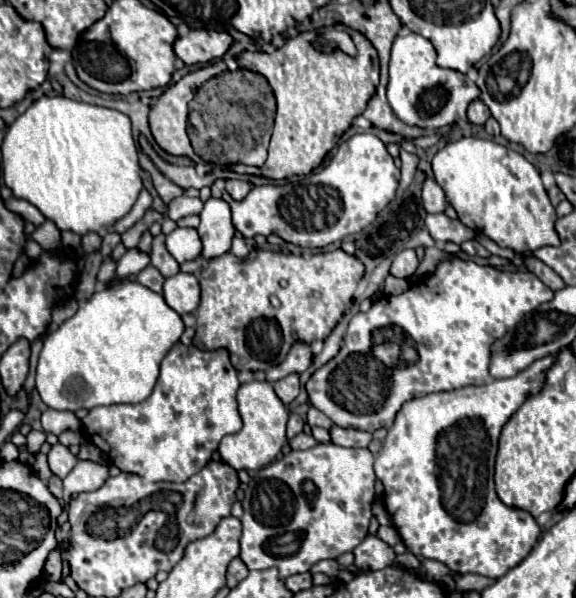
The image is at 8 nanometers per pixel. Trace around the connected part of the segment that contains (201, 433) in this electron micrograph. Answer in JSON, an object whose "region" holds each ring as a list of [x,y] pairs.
{"region":[[[176,342],[162,360],[162,368],[154,392],[144,402],[92,408],[88,416],[82,420],[82,424],[86,436],[122,472],[140,474],[154,482],[186,482],[192,474],[196,474],[208,464],[212,452],[218,448],[220,440],[226,434],[234,434],[242,428],[242,420],[236,404],[238,386],[240,382],[236,378],[236,370],[230,364],[228,352],[224,348],[198,350],[196,346],[184,346],[182,342]]]}

